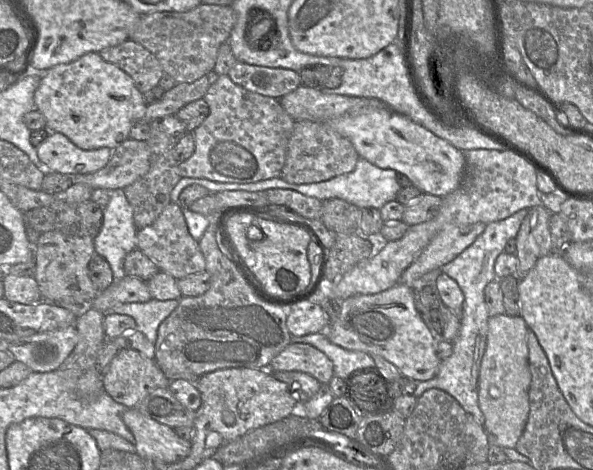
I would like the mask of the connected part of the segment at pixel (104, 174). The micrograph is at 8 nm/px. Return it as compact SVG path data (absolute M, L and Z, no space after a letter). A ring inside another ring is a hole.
M127 139L113 150L108 164L97 172L81 175L73 175L73 183L83 183L95 189L124 189L143 177L151 166L151 150L147 141Z

